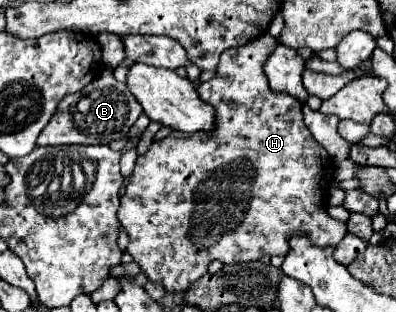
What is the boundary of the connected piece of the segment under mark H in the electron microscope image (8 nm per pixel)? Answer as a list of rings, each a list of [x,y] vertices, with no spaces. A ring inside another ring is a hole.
[[[262,34],[260,38],[256,38],[254,42],[248,42],[246,46],[238,46],[238,48],[230,48],[224,50],[220,56],[220,64],[216,70],[216,76],[210,82],[202,82],[198,86],[198,94],[204,102],[212,104],[216,108],[216,124],[212,132],[194,132],[194,134],[182,134],[182,132],[170,132],[164,140],[160,142],[152,142],[152,146],[148,148],[148,152],[144,156],[140,156],[136,160],[136,168],[134,174],[130,178],[130,184],[126,186],[126,194],[120,200],[120,208],[118,208],[118,220],[122,224],[122,228],[128,232],[130,236],[130,244],[126,248],[126,252],[134,258],[134,262],[140,264],[142,272],[152,280],[152,282],[160,282],[166,286],[168,292],[172,294],[180,294],[184,292],[194,280],[198,280],[200,276],[206,274],[208,264],[212,260],[220,260],[224,264],[236,264],[236,262],[248,262],[248,260],[260,260],[262,256],[276,256],[282,254],[286,256],[290,246],[288,240],[296,234],[306,234],[310,238],[310,242],[318,244],[318,246],[330,246],[330,244],[338,244],[344,236],[346,236],[346,224],[338,222],[334,218],[328,216],[326,212],[326,194],[330,188],[330,182],[334,180],[334,166],[332,160],[328,156],[328,152],[324,150],[324,146],[316,146],[304,120],[302,120],[302,106],[288,94],[274,94],[268,86],[268,78],[264,74],[264,62],[268,58],[270,52],[274,52],[274,46],[278,44],[278,40],[272,34]]]

